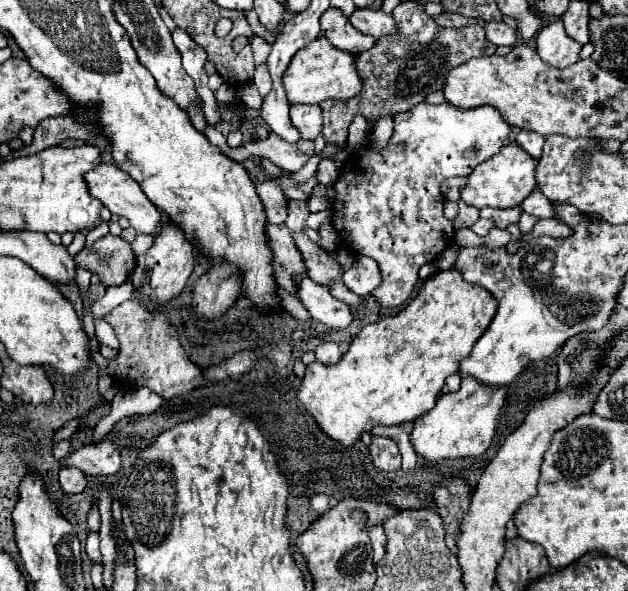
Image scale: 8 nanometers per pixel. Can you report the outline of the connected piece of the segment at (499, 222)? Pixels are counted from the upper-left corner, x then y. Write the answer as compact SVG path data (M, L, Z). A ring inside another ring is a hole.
M485 207L485 209L481 209L481 217L491 219L495 223L495 227L499 227L499 229L507 229L511 223L517 223L519 215L521 215L521 207L511 207L511 209Z

